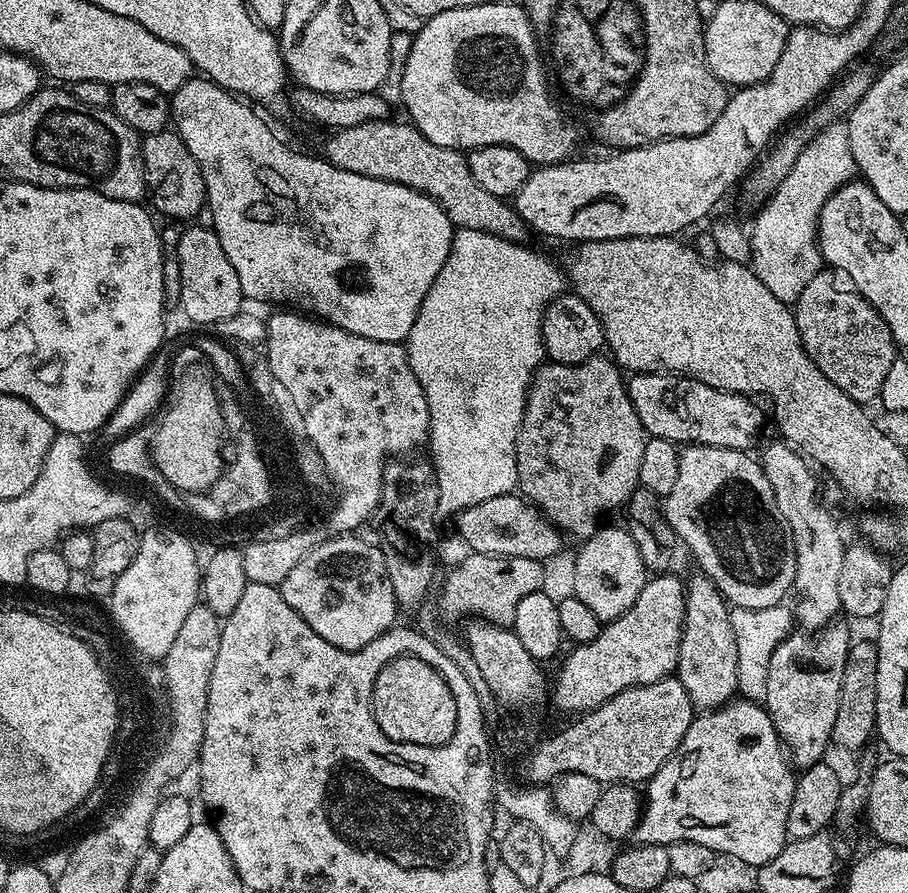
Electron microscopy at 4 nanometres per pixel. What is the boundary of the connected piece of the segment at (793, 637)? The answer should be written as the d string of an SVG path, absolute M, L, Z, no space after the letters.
M833 622L815 634L808 630L793 631L774 650L770 658L770 670L766 670L766 694L763 705L774 722L780 739L797 769L813 768L825 759L824 751L830 748L834 721L838 714L838 698L842 694L842 670L846 670L846 654L850 647L848 628L841 622Z

